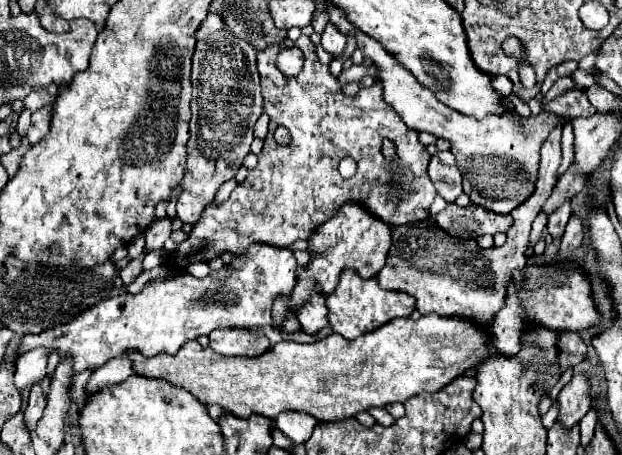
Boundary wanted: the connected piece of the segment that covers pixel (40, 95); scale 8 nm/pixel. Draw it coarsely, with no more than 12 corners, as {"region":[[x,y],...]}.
{"region":[[58,87],[32,89],[24,99],[24,109],[52,105]]}

